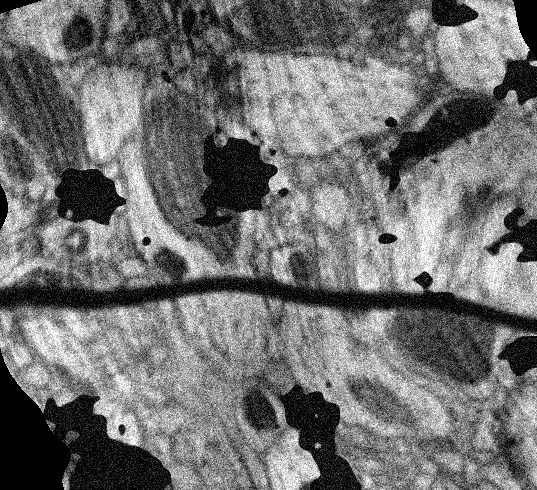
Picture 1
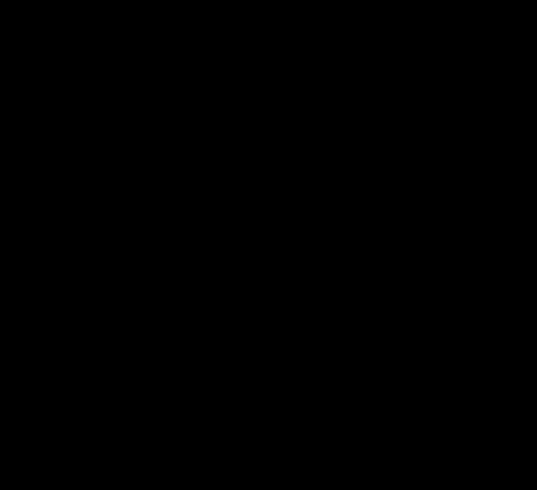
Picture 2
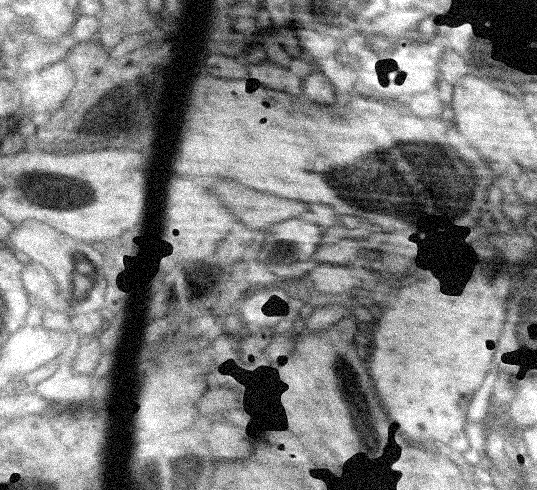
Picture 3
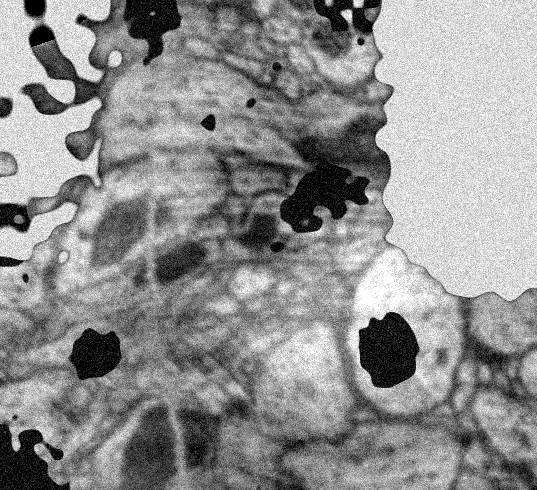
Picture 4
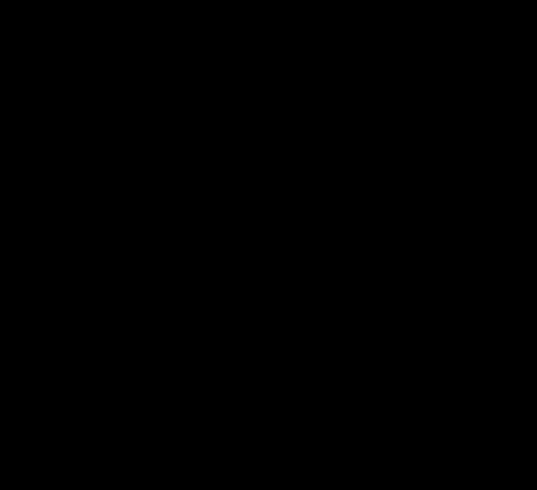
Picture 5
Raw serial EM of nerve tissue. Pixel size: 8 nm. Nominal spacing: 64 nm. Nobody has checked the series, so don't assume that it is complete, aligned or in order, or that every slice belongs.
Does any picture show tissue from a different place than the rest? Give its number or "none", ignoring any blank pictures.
none

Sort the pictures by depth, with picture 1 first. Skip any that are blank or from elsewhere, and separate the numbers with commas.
1, 3, 4

